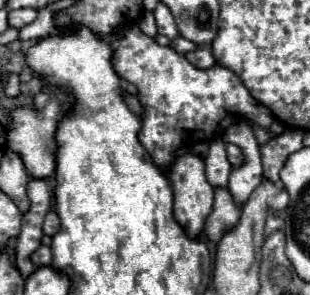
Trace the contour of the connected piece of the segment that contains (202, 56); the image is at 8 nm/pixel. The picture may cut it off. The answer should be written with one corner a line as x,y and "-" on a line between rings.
201,46
201,48
193,50
193,52
187,52
185,56
187,56
187,60
189,60
193,66
197,66
197,68
209,68
209,66
215,64
215,58
213,58
209,46

